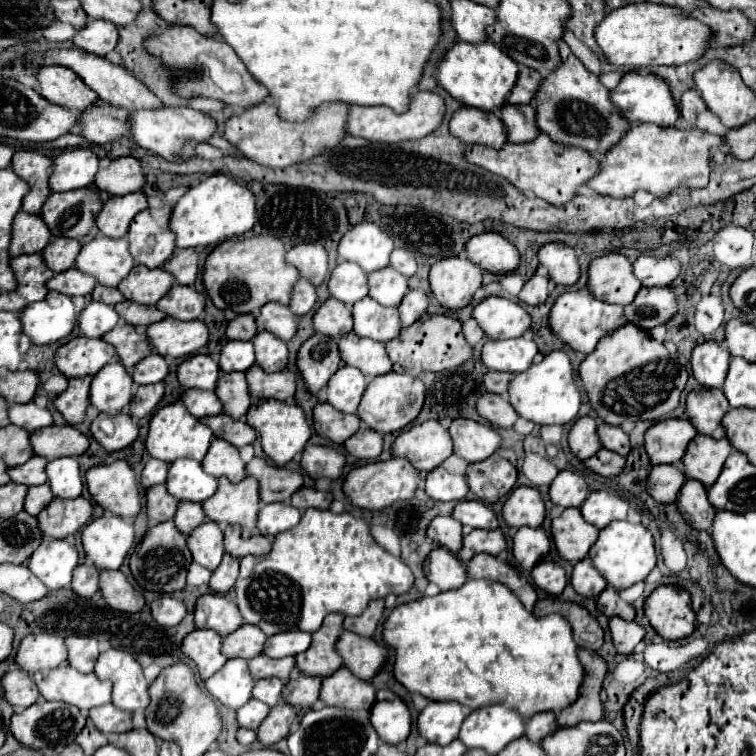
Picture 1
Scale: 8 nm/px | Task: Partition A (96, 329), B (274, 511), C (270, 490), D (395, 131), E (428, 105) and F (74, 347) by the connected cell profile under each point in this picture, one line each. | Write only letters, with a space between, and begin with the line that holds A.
A
B
C
D E
F

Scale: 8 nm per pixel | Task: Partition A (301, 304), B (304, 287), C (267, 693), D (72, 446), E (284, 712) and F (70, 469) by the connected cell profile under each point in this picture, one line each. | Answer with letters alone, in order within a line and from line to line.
A B
C
D
E
F

